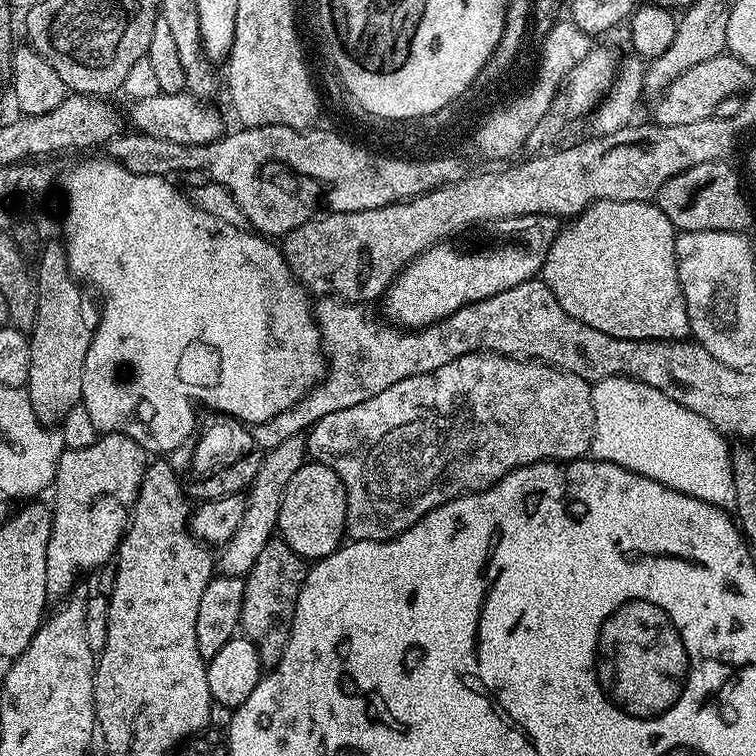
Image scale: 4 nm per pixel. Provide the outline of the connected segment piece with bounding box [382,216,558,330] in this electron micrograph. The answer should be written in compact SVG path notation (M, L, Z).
M516 216L513 220L503 221L502 228L516 240L496 244L493 248L480 248L477 252L459 252L451 248L451 243L441 242L415 256L397 273L384 292L383 315L408 330L428 328L462 310L462 306L502 294L502 290L510 290L510 286L522 286L522 282L537 279L558 231L557 217Z

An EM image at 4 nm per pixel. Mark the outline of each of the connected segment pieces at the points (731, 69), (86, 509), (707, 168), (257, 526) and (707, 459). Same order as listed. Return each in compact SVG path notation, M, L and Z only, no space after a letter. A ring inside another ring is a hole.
M737 56L706 58L706 62L698 62L698 66L690 66L690 70L678 74L668 89L655 97L651 119L662 126L687 126L690 122L713 119L718 105L726 102L726 98L747 93L753 87L752 76L753 69L746 67Z
M117 432L97 435L94 446L86 446L83 450L70 448L62 454L54 481L56 504L51 505L50 542L46 546L49 601L63 601L75 589L72 587L83 572L100 568L115 557L149 463L149 453L138 446L134 438Z
M724 160L702 162L698 166L682 170L680 174L674 174L658 190L654 203L680 232L698 230L741 232L747 229L747 224L752 220L748 200L740 189L740 176Z
M303 435L286 438L286 442L269 448L263 453L258 474L246 489L246 514L242 514L242 526L234 530L234 538L230 538L230 542L223 545L221 552L224 553L218 556L218 568L223 575L247 577L258 554L262 552L268 541L277 535L286 486L290 478L294 478L294 474L305 463L306 440Z
M627 374L595 381L592 405L594 438L591 455L595 459L614 462L646 478L654 478L668 488L707 504L716 504L725 510L732 508L734 486L730 444L710 421L702 418L702 414Z

